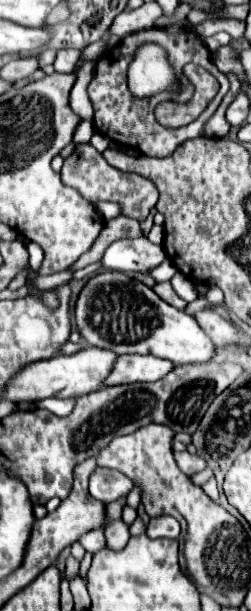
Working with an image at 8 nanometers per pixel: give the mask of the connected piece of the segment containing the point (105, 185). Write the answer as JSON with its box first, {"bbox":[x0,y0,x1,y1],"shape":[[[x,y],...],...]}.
{"bbox":[62,144,158,222],"shape":[[[76,144],[72,156],[64,160],[62,182],[70,188],[76,188],[92,204],[98,202],[98,200],[108,200],[108,202],[120,204],[122,216],[134,218],[138,222],[144,222],[148,218],[150,210],[154,208],[154,204],[158,202],[156,186],[150,180],[144,180],[142,176],[126,174],[126,172],[112,168],[92,144]]]}

